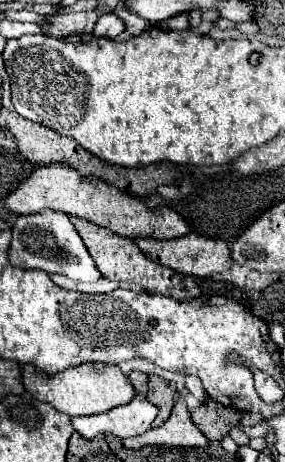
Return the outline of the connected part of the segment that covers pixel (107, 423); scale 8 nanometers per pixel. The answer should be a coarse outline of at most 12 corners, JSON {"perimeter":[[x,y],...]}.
{"perimeter":[[143,397],[107,413],[73,417],[79,435],[119,439],[151,429],[157,407]]}

